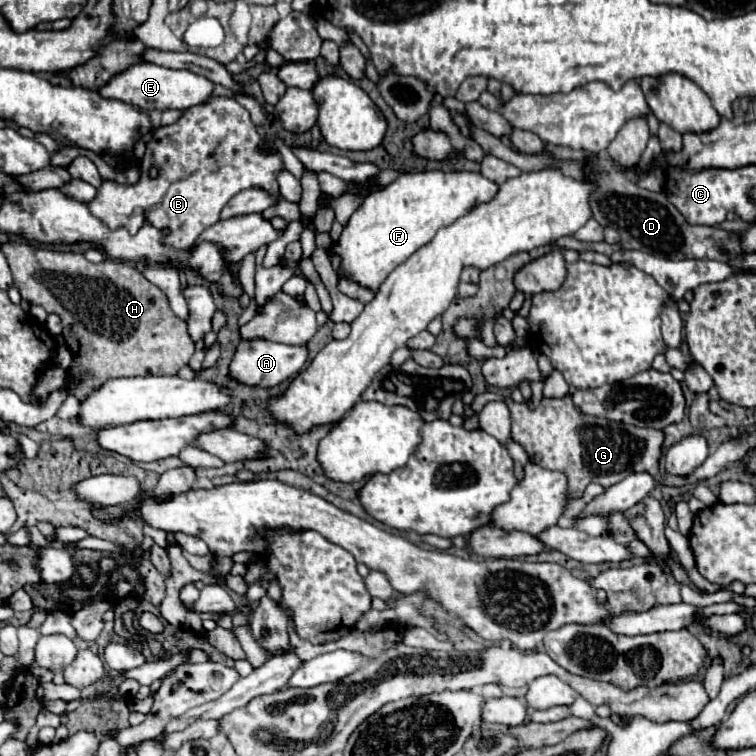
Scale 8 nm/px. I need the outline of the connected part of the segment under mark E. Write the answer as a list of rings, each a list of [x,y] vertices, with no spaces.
[[[137,63],[131,65],[127,71],[115,75],[105,87],[99,89],[99,93],[107,99],[119,99],[119,101],[129,101],[129,105],[137,105],[137,109],[149,109],[149,111],[165,111],[165,109],[179,109],[185,111],[193,105],[201,105],[211,99],[213,95],[213,83],[197,73],[191,71],[177,71],[177,69],[167,69],[155,63]]]

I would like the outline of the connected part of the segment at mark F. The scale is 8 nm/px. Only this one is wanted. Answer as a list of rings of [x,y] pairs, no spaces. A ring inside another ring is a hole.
[[[433,169],[401,173],[385,189],[367,195],[331,251],[341,257],[345,277],[377,289],[397,265],[407,261],[419,247],[427,245],[441,227],[451,225],[473,207],[489,203],[497,195],[497,189],[499,185],[495,181],[471,171]]]

